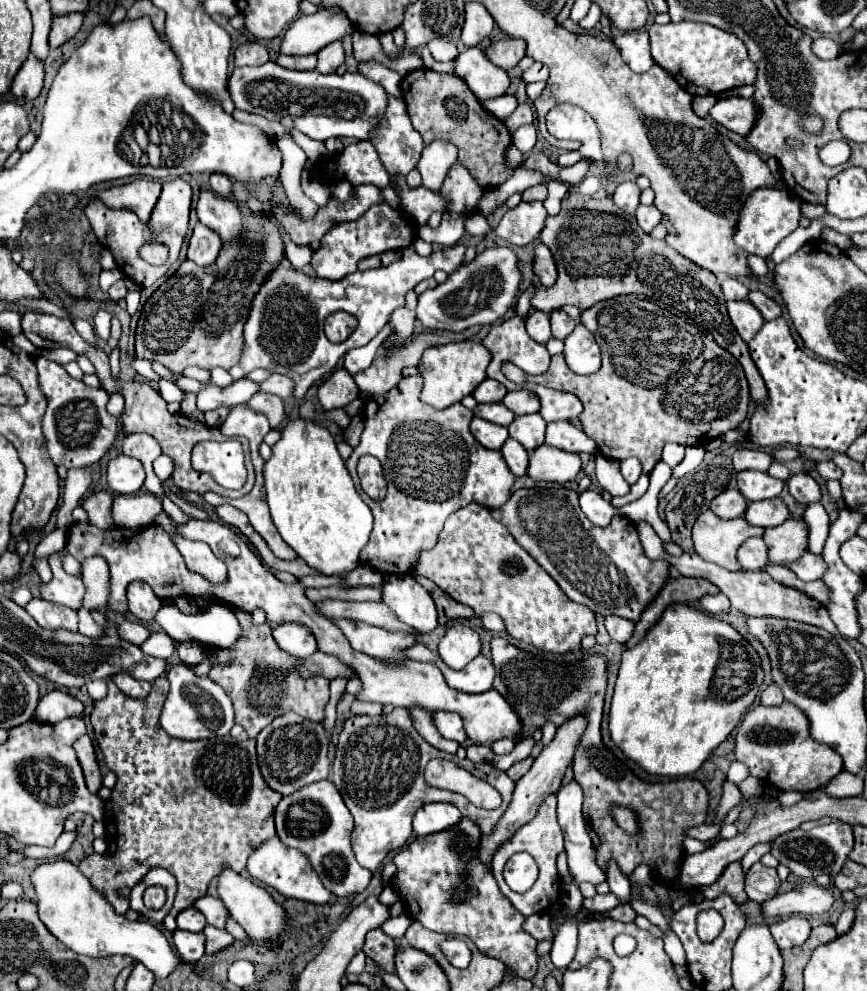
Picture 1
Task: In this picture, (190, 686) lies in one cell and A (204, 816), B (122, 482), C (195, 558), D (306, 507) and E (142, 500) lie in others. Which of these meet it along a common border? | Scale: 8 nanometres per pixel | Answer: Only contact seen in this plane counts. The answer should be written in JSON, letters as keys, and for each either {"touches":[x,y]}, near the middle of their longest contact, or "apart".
{"A":{"touches":[173,736]},"B":"apart","C":"apart","D":"apart","E":"apart"}

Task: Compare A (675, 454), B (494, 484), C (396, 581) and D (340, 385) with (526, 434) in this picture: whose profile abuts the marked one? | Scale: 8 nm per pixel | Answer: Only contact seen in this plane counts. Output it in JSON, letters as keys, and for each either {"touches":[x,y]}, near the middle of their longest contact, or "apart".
{"A":"apart","B":"apart","C":"apart","D":"apart"}

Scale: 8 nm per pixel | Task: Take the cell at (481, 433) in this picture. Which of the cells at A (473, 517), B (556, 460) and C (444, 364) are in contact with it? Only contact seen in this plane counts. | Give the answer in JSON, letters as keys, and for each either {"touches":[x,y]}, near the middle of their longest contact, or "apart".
{"A":"apart","B":"apart","C":"apart"}

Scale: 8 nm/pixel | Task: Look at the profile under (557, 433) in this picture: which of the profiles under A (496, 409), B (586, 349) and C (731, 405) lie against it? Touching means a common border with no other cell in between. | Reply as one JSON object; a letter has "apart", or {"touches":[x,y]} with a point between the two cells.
{"A":"apart","B":"apart","C":{"touches":[590,438]}}

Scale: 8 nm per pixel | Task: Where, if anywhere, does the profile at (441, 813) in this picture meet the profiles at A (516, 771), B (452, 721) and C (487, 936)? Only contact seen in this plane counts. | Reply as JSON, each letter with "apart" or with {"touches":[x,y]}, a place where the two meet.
{"A":"apart","B":"apart","C":{"touches":[441,831]}}

